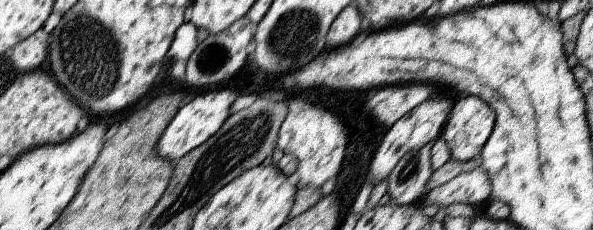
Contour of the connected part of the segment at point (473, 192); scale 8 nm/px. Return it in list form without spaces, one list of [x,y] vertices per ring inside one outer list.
[[[476,158],[476,168],[462,172],[449,182],[429,191],[421,205],[448,206],[449,204],[467,204],[475,208],[488,201],[492,193],[492,184],[486,171],[481,168],[482,158]]]

